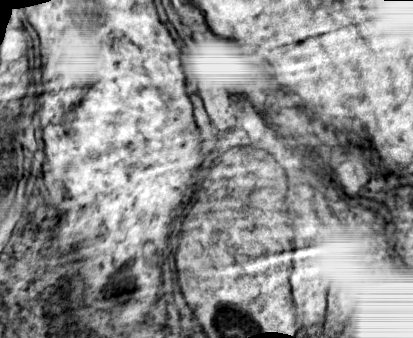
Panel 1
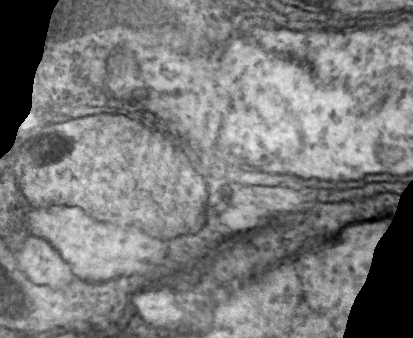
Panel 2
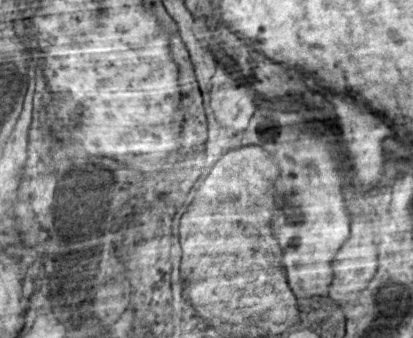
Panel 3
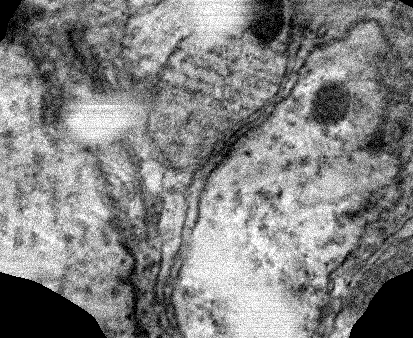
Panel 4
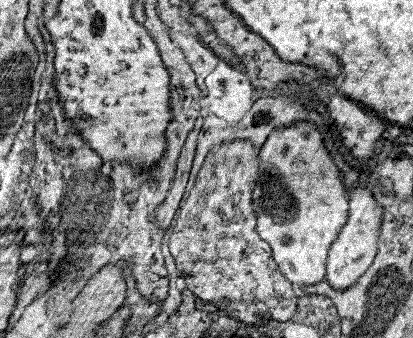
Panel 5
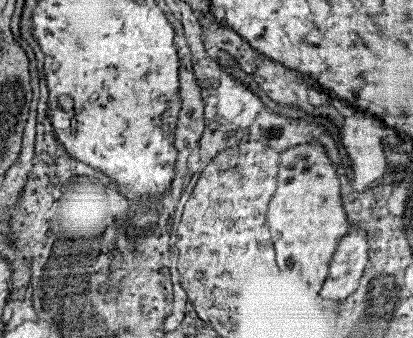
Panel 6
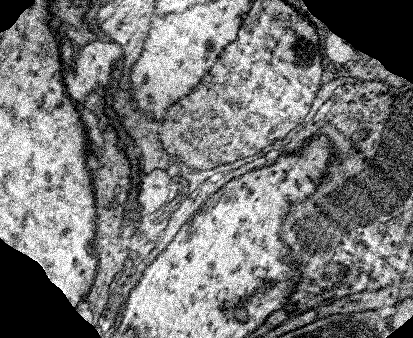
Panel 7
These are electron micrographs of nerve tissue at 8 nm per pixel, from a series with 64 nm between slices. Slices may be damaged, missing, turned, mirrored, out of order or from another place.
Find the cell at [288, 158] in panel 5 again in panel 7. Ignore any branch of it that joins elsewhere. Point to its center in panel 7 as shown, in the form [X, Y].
[180, 46]

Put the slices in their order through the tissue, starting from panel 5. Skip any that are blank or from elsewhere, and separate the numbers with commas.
5, 3, 6, 7, 2, 1, 4

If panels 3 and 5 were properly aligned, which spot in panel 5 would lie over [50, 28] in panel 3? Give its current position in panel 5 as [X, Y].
[57, 30]

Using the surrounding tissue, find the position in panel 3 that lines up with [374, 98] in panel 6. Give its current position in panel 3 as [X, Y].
[371, 96]

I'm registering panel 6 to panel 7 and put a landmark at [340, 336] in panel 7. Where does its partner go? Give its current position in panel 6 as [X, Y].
[0, 147]

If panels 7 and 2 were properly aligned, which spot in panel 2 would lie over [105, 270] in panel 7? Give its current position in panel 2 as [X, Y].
[353, 215]

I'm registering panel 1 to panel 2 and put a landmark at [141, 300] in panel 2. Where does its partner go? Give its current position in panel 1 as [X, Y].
[352, 185]

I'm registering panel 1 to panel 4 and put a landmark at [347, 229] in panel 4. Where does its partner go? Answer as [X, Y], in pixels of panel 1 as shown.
[58, 198]

